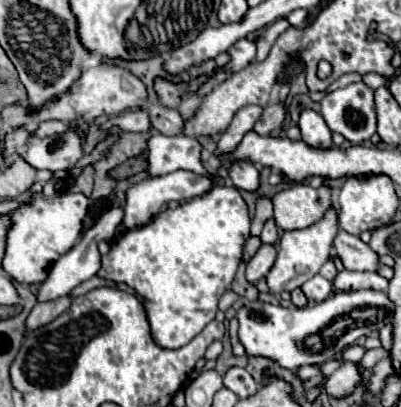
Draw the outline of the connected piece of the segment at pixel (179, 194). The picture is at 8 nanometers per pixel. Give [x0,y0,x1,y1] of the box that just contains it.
[122,172,212,229]

